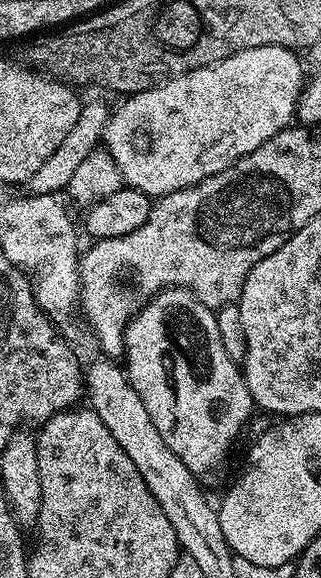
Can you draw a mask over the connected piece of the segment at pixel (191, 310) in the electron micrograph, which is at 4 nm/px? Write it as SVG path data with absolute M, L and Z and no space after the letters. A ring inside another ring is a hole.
M167 287L155 295L126 326L125 359L126 376L136 393L140 393L140 401L144 401L144 409L148 409L148 417L152 417L152 425L156 425L160 437L164 437L164 445L168 445L168 449L172 449L172 453L188 465L195 477L203 477L216 470L229 457L250 414L256 411L243 368L228 357L224 341L220 341L217 314L183 287Z

